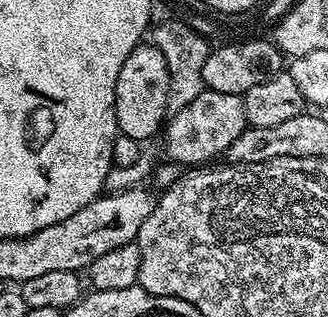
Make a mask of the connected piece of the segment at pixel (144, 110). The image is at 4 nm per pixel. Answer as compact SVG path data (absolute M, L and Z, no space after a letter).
M142 41L137 48L129 54L127 61L123 61L123 69L119 69L119 81L115 85L115 109L117 110L117 130L120 134L146 141L153 134L162 130L169 109L169 74L167 73L167 61L163 53L153 46L152 42Z

